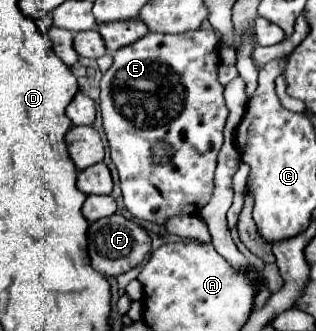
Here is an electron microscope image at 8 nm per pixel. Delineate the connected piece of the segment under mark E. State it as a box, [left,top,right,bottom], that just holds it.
[99,29,229,225]

